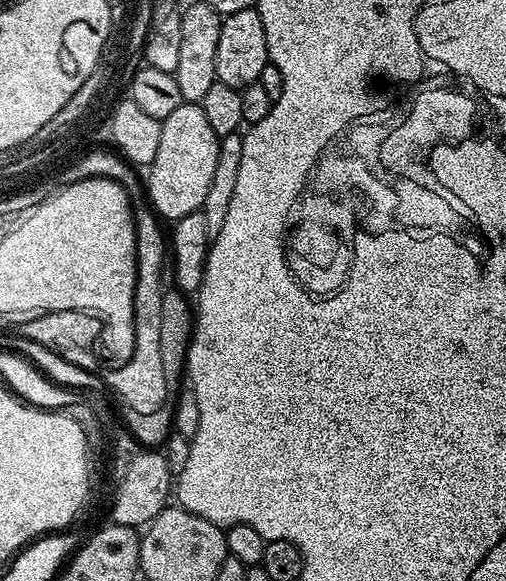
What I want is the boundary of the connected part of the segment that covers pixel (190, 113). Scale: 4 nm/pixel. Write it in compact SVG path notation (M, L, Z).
M185 102L162 121L159 148L155 160L147 167L149 201L162 219L176 220L202 209L214 179L219 150L217 133L211 128L207 116L203 116L200 104Z

